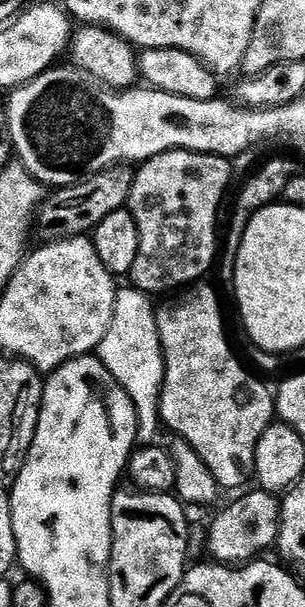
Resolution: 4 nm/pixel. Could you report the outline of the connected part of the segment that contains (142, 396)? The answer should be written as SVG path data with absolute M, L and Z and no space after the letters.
M134 286L120 287L115 293L113 322L100 342L97 355L113 374L113 378L129 394L137 410L137 441L140 445L151 446L156 443L155 435L161 429L159 403L163 393L165 378L165 358L161 338L157 330L156 305L151 305L152 297Z

